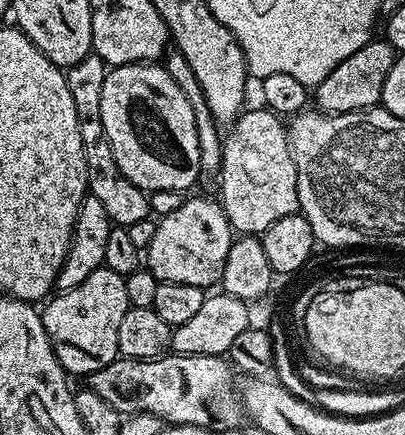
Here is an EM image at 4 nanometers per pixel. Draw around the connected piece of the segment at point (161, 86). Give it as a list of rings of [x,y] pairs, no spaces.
[[[158,62],[111,67],[101,89],[101,125],[120,173],[145,192],[186,192],[201,178],[197,121],[181,85]]]

